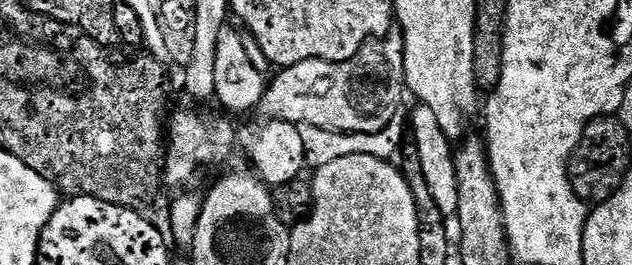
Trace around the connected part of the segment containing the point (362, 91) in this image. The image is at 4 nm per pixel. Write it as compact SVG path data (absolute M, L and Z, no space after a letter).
M390 31L380 39L367 42L351 59L346 61L320 61L311 59L303 63L284 66L277 78L265 86L263 99L257 104L256 112L262 113L265 121L286 121L292 125L310 124L323 131L341 133L377 133L387 128L401 112L401 104L407 98L403 51L405 44L400 32Z

